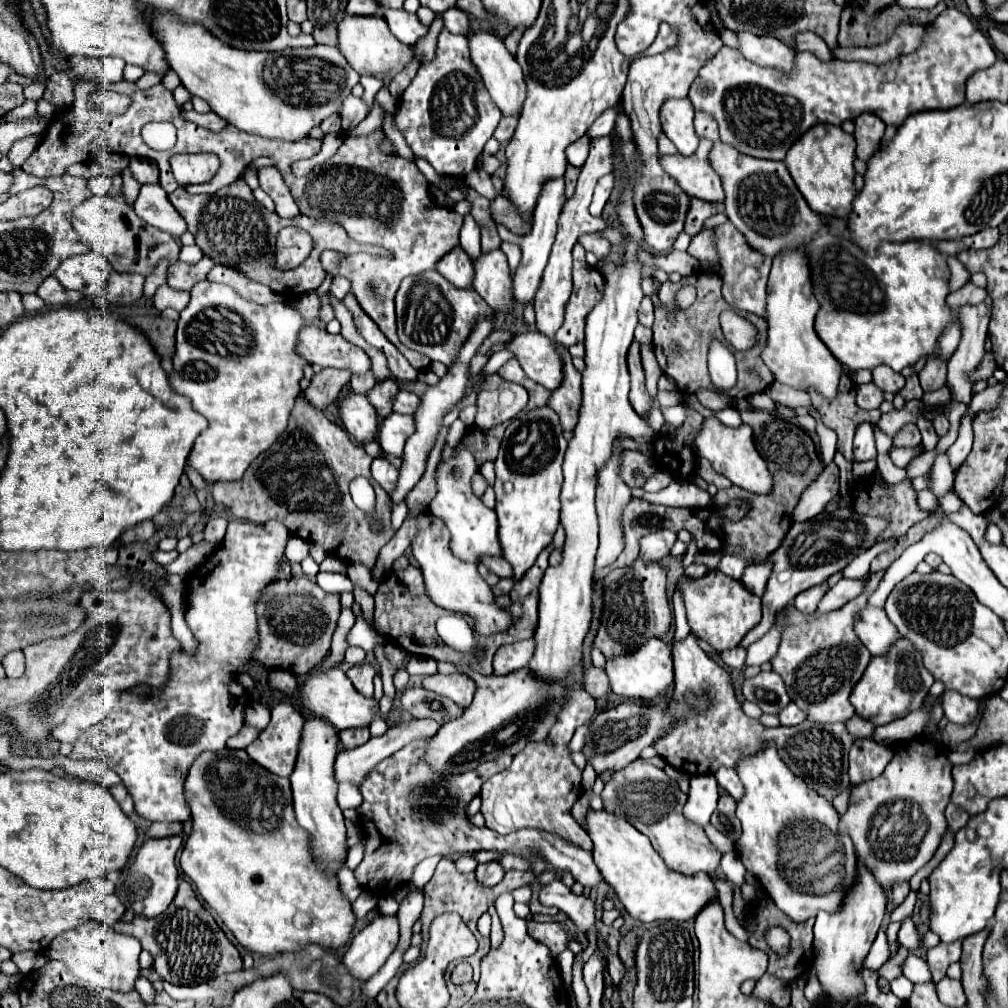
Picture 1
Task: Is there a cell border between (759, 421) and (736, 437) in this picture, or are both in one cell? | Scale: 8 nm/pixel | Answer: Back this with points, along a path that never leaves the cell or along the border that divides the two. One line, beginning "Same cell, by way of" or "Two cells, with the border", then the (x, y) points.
Two cells, with the border (733, 485), (745, 488), (756, 494), (767, 494), (772, 489), (773, 484), (769, 468), (755, 447), (753, 430), (748, 424), (743, 423)

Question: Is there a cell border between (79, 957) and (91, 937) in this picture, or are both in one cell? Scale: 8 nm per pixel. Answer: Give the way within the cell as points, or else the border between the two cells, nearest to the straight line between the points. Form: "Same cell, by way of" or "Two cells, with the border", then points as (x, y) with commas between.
Same cell, by way of (81, 945)

